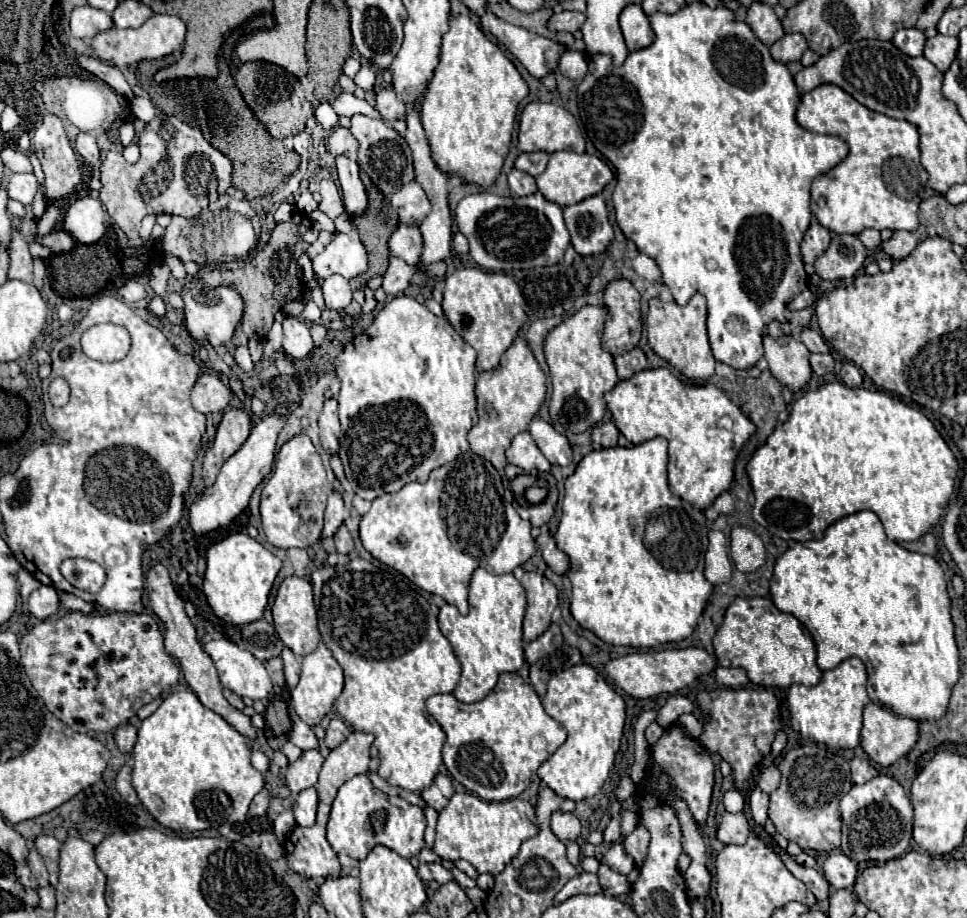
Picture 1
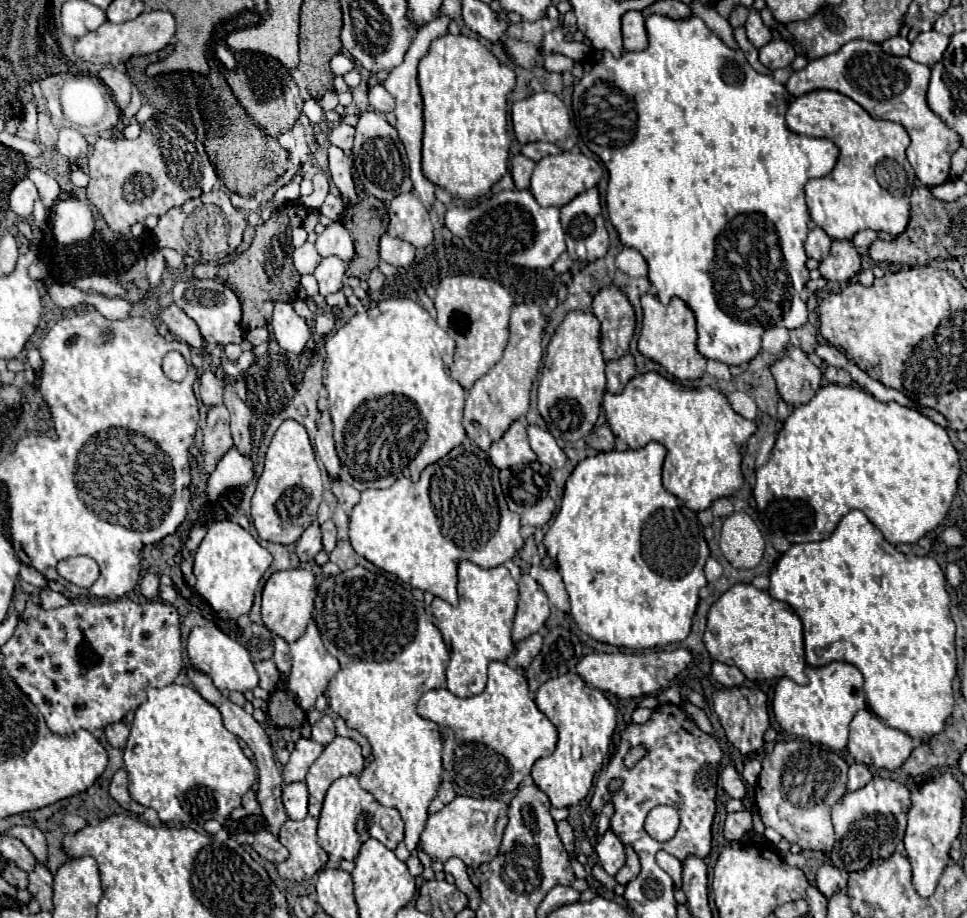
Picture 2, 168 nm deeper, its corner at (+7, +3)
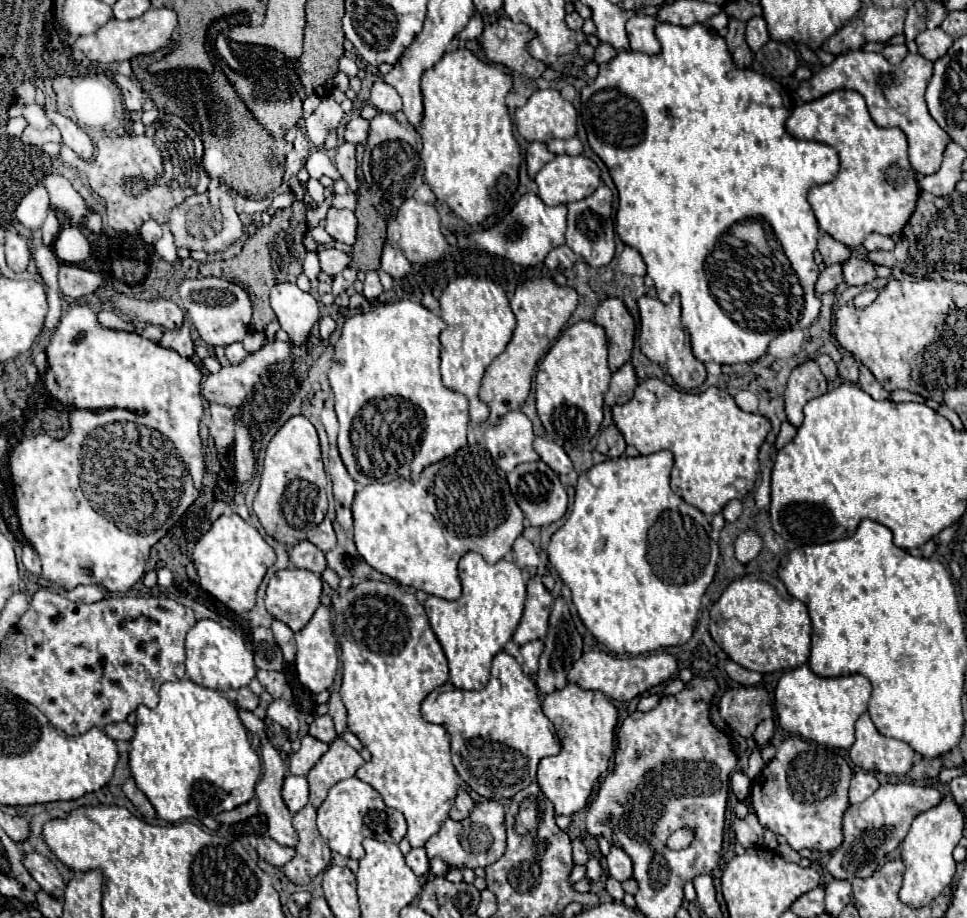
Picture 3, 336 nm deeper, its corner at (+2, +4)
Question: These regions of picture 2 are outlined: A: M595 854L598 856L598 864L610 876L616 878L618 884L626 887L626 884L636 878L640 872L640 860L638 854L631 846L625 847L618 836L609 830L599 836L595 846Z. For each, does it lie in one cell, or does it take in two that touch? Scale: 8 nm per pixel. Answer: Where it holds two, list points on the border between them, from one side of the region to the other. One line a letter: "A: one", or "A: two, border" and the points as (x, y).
A: two, border (625, 847), (626, 859), (615, 874), (615, 877)

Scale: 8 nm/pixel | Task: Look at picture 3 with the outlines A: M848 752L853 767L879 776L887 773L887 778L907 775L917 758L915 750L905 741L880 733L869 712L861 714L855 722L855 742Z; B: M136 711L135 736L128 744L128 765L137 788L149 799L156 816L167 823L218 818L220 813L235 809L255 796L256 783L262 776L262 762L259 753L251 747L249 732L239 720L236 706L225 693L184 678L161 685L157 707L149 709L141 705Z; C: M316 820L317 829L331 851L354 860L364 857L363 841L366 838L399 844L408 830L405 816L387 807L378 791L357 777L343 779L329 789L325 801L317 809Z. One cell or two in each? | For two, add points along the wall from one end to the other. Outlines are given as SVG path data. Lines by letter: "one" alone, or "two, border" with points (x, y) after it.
A: one
B: one
C: one

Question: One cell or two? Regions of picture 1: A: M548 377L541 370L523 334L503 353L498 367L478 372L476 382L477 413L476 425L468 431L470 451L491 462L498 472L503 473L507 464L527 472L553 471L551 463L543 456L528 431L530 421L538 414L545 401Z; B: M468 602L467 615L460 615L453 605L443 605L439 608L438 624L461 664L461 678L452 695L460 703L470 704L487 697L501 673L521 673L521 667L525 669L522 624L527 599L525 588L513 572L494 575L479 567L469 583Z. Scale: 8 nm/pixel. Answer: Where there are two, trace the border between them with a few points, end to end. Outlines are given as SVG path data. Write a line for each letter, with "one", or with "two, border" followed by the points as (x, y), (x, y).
A: two, border (527, 430), (519, 432), (510, 442), (505, 452), (508, 463)
B: one

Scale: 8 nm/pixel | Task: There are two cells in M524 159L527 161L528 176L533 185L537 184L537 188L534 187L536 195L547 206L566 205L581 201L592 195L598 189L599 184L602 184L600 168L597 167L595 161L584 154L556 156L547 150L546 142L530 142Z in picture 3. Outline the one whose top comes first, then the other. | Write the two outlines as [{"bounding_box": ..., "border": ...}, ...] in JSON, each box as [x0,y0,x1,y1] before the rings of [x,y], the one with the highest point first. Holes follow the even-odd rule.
[{"bounding_box":[524,142,556,181],"border":[[[530,142],[524,159],[527,161],[527,173],[532,181],[534,181],[537,172],[543,168],[548,161],[554,159],[556,155],[549,152],[546,142]]]},{"bounding_box":[532,154,602,206],"border":[[[562,154],[543,165],[532,183],[537,184],[537,188],[534,189],[541,201],[547,206],[555,206],[574,203],[589,197],[598,189],[599,184],[602,184],[601,180],[600,168],[592,159],[584,154],[577,156]]]}]

